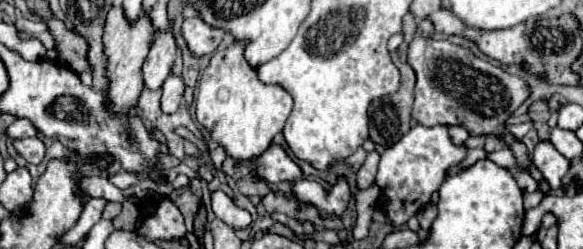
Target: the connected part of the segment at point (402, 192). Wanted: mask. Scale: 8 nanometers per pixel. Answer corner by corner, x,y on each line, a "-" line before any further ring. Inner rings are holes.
415,125
399,143
385,149
379,159
379,169
375,185
379,185
379,199
385,211
387,221
393,227
401,227
413,217
421,207
431,201
433,191
437,191
445,181
445,171
451,165
457,165
467,155
465,147
453,145
447,127
423,127

